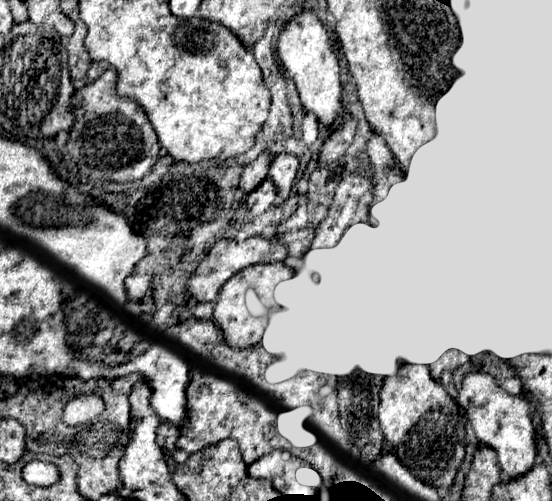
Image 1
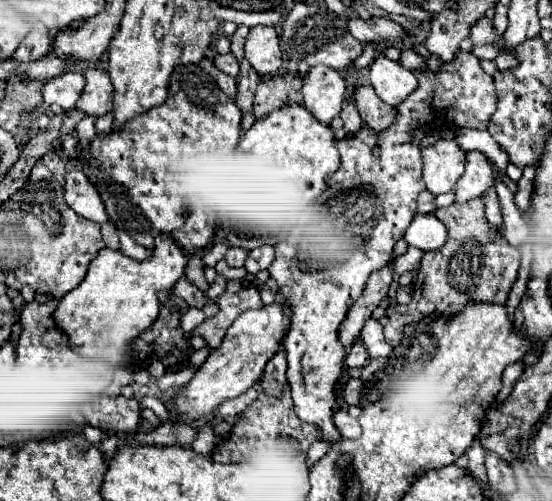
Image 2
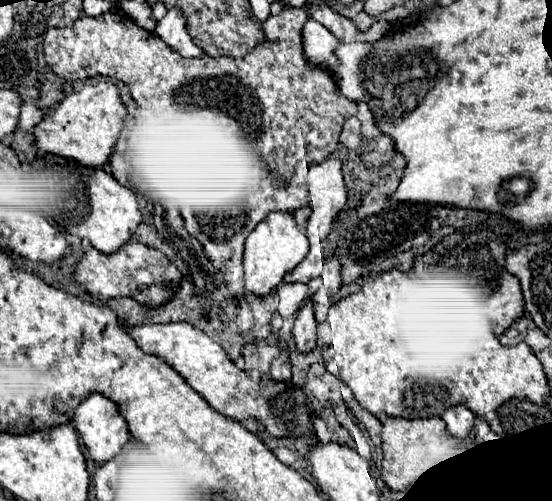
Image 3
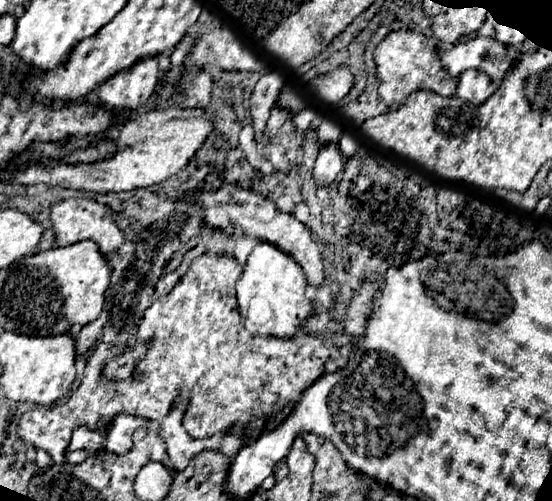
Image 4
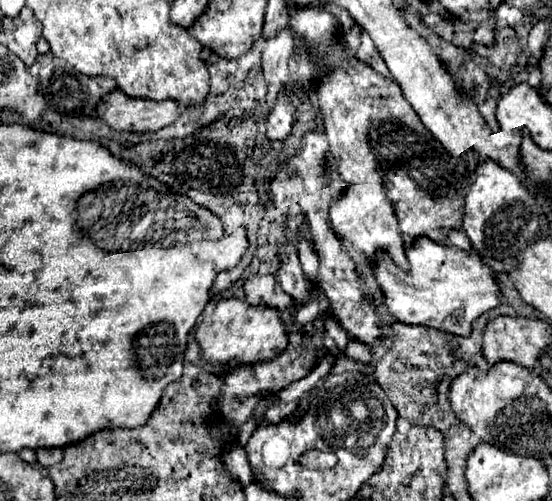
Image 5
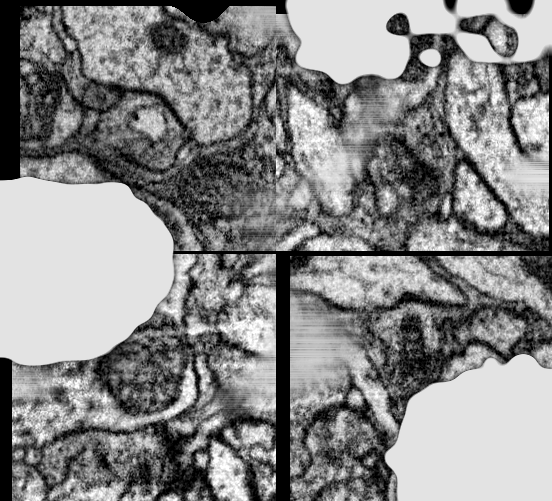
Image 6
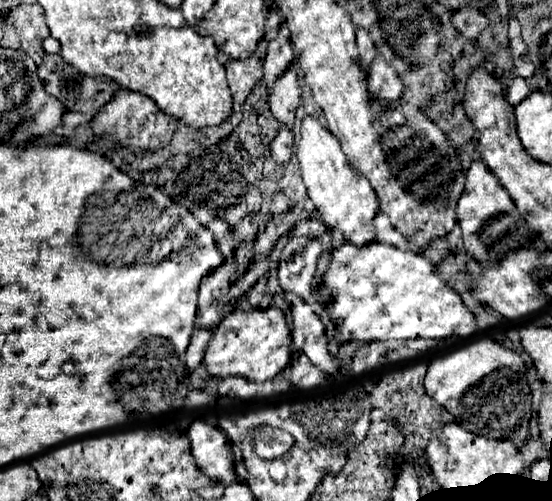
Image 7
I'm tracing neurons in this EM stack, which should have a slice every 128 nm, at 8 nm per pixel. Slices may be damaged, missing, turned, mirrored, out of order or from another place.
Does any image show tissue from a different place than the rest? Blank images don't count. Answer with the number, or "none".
2

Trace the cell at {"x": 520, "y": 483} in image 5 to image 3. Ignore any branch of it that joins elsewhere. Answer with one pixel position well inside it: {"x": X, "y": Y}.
{"x": 83, "y": 126}

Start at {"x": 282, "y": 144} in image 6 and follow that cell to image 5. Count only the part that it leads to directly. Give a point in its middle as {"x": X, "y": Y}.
{"x": 276, "y": 52}

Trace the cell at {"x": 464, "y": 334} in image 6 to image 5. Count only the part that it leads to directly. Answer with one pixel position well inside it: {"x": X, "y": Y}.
{"x": 508, "y": 339}

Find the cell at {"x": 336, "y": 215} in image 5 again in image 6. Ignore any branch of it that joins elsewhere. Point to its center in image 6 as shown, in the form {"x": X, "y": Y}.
{"x": 321, "y": 156}

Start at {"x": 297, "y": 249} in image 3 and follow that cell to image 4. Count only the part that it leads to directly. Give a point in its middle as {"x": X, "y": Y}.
{"x": 271, "y": 289}

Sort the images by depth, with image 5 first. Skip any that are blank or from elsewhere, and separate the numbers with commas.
5, 7, 6, 4, 1, 3

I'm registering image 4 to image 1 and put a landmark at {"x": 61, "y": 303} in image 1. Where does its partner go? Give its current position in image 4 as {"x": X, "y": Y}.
{"x": 435, "y": 428}

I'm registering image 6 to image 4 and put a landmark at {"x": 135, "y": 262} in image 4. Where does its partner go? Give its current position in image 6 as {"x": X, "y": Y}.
{"x": 417, "y": 335}

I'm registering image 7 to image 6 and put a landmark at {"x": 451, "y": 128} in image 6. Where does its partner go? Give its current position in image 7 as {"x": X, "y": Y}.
{"x": 458, "y": 124}

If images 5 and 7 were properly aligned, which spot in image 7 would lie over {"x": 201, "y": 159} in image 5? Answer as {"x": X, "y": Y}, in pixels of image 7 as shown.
{"x": 215, "y": 162}

